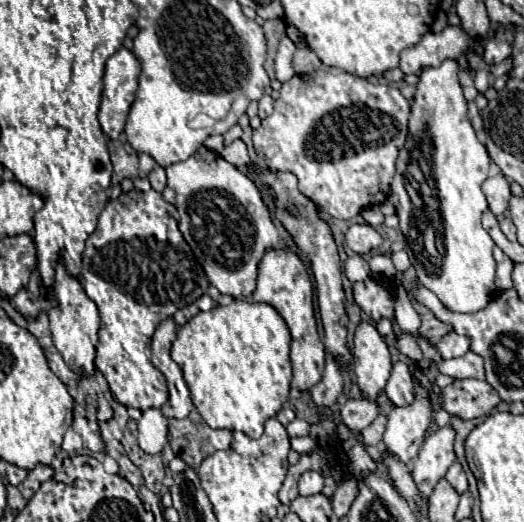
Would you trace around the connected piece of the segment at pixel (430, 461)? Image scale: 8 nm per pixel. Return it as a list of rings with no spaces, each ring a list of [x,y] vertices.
[[[451,425],[435,429],[425,439],[411,469],[413,479],[425,499],[431,495],[433,487],[439,483],[441,477],[445,477],[449,465],[455,461],[453,443],[455,443],[455,429]]]

